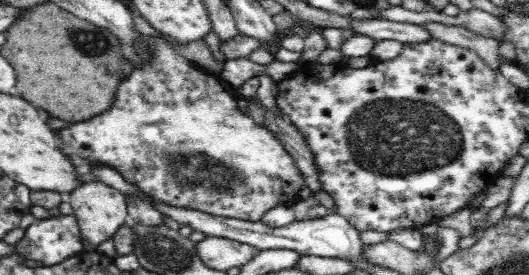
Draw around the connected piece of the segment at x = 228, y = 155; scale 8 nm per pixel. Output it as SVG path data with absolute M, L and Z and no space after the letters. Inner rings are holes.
M148 36L148 38L152 38L149 43L151 43L151 49L155 49L155 58L143 70L135 68L131 71L131 74L123 78L121 84L117 86L117 92L115 92L115 98L113 98L113 104L111 104L109 110L105 110L103 114L99 114L95 118L71 122L67 128L53 130L55 138L59 140L59 150L63 150L65 158L69 158L71 166L75 166L75 170L79 173L90 171L93 166L106 166L120 174L129 184L138 188L142 194L146 194L150 200L154 200L158 204L166 204L173 208L188 208L219 217L259 222L263 218L263 214L274 206L284 204L294 206L297 204L300 201L297 197L297 191L299 186L304 184L300 172L294 165L290 154L287 154L287 151L279 144L278 138L275 138L272 132L269 132L264 126L257 127L251 117L244 117L237 111L236 101L232 94L235 89L222 79L218 80L213 72L209 72L203 66L175 53L165 40L153 38L153 36Z

